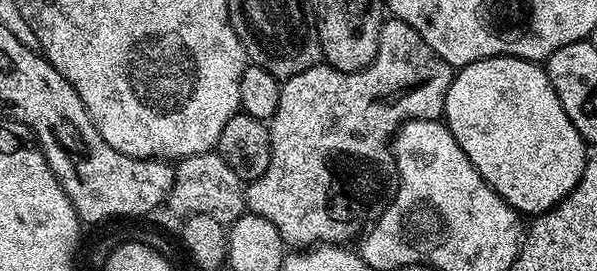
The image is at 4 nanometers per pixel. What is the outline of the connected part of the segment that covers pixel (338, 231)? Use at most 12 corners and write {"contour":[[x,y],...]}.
{"contour":[[387,17],[360,71],[281,83],[246,209],[350,244],[398,190],[392,139],[456,70]]}

